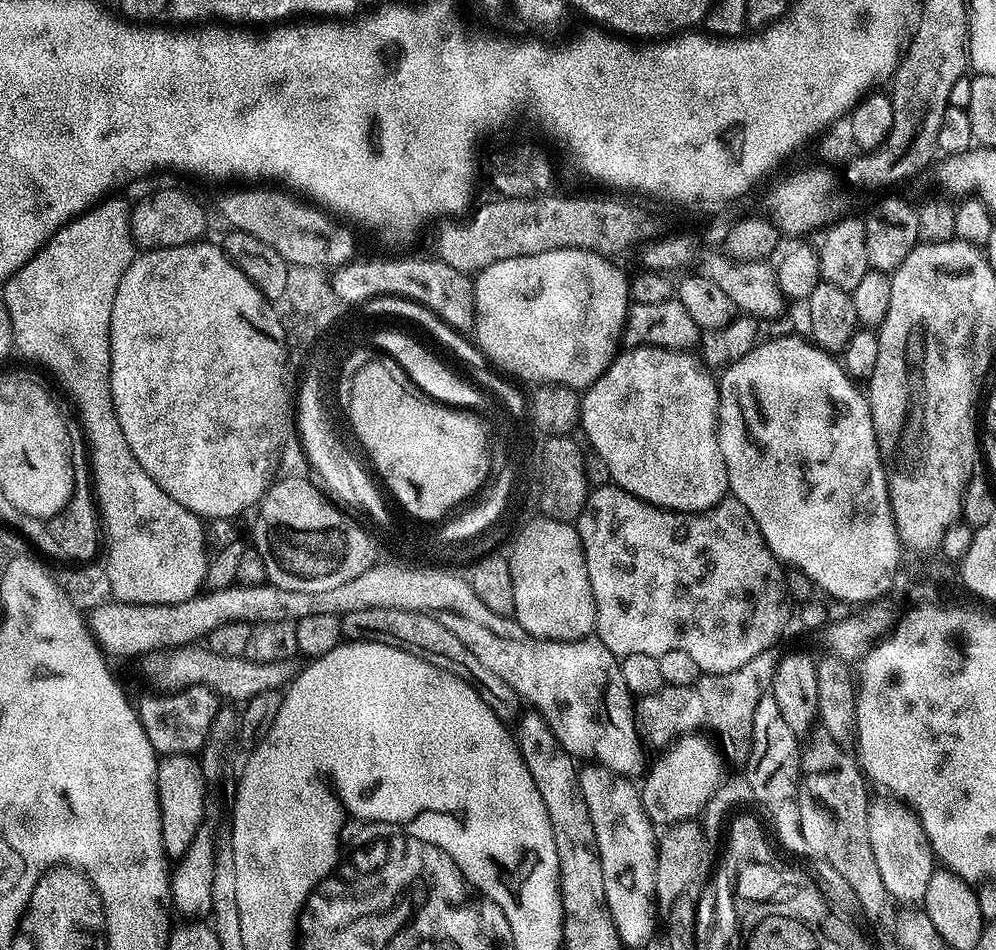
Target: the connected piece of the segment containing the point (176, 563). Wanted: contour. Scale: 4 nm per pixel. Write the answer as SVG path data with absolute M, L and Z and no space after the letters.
M120 198L107 199L71 220L65 228L58 229L36 256L3 284L2 303L10 310L15 351L33 365L49 368L72 395L80 411L80 424L88 435L88 448L92 451L90 480L94 485L94 499L106 533L107 580L111 595L121 604L177 604L192 599L205 587L210 559L204 554L206 528L201 517L174 502L174 498L138 466L138 458L134 458L130 446L126 446L126 434L122 434L122 426L118 426L108 381L110 310L114 294L118 294L118 282L122 282L122 274L126 274L138 249L132 242L128 225L129 205L116 199Z

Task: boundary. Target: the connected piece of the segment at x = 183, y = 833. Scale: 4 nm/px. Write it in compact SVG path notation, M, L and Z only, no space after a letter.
M195 755L165 756L156 765L156 789L162 818L162 846L170 858L179 858L190 850L194 834L205 827L204 799L208 796L209 785L204 779L204 771Z

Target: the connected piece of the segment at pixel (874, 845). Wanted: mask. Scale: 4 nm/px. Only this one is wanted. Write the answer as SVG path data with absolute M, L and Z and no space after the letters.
M888 798L892 800L876 800L873 799L871 803L868 805L868 829L870 830L870 850L874 850L874 862L878 866L878 874L882 874L882 882L886 886L886 890L888 891L889 897L893 901L901 900L904 903L904 906L912 906L915 902L923 901L924 895L926 894L926 882L930 880L932 877L932 873L934 871L934 853L932 850L932 844L928 841L928 835L926 834L926 830L922 826L922 822L917 818L915 812L912 811L911 808L908 807L907 804L901 802L896 798Z

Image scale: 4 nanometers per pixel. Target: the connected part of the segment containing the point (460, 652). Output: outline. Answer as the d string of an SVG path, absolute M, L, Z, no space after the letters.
M393 608L354 610L342 617L340 631L349 641L369 640L401 648L430 662L430 666L438 666L442 670L462 678L462 682L466 682L471 688L478 690L478 698L482 698L482 702L486 702L486 706L490 706L490 710L494 710L494 714L498 714L500 720L512 722L521 715L520 695L510 686L506 686L506 682L502 682L502 678L498 678L498 674L494 674L494 670L482 666L482 662L478 662L478 658L474 658L474 654L470 654L470 650L466 650L466 646L462 646L462 642L458 642L458 638L454 638L454 634L450 634L450 630L446 630L446 626L442 626L442 622L438 622L432 616Z

